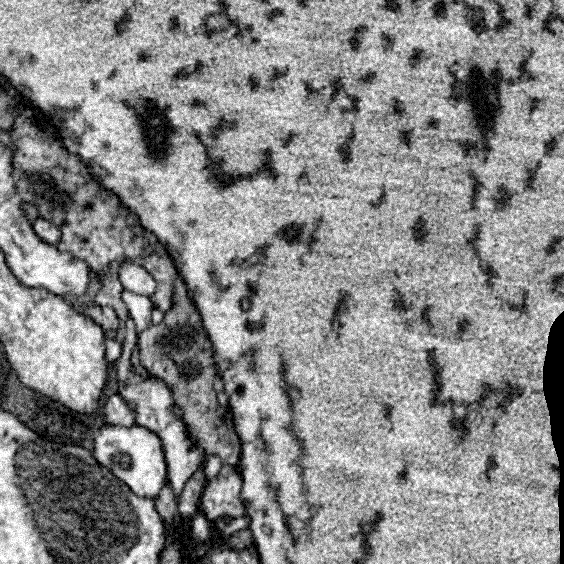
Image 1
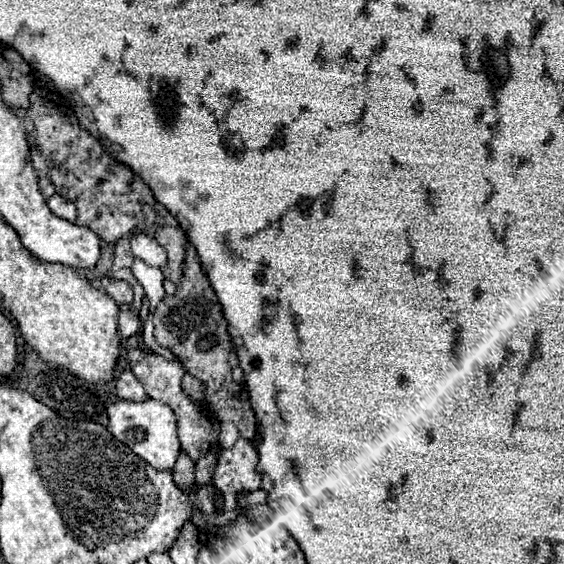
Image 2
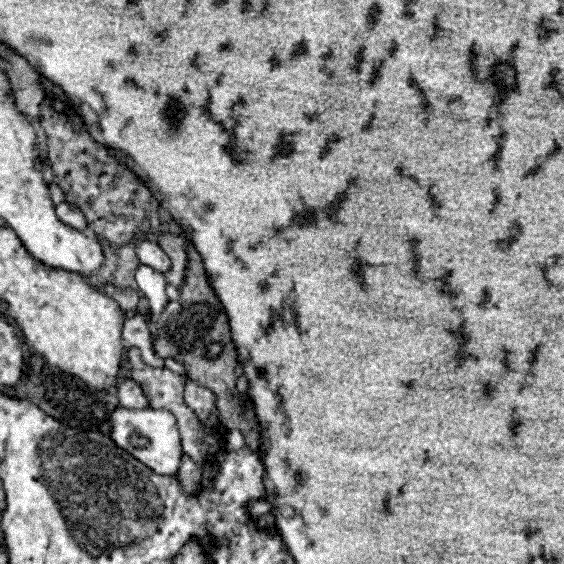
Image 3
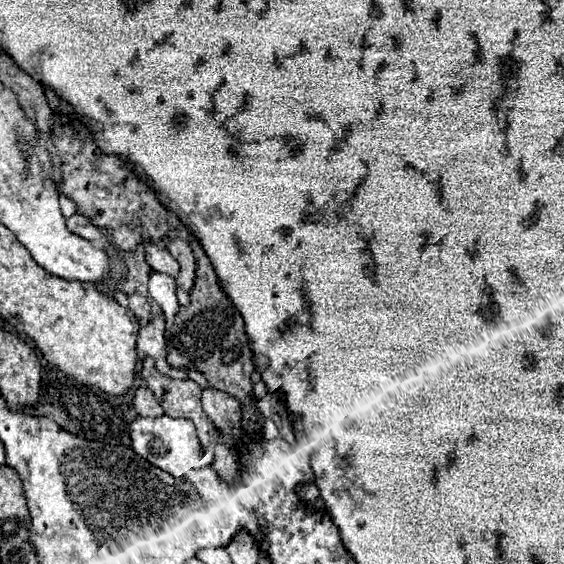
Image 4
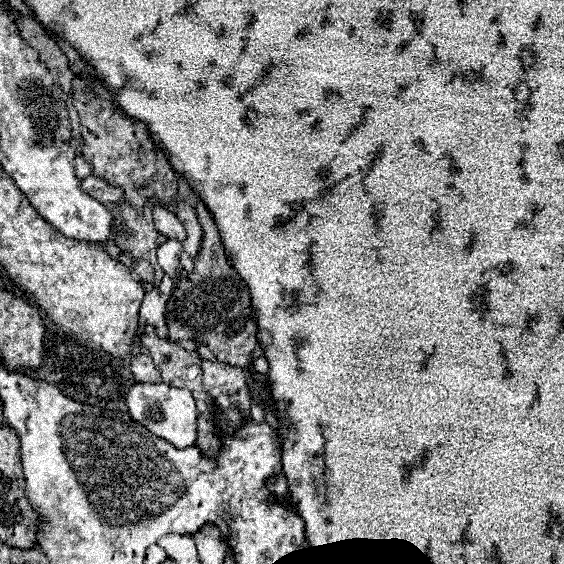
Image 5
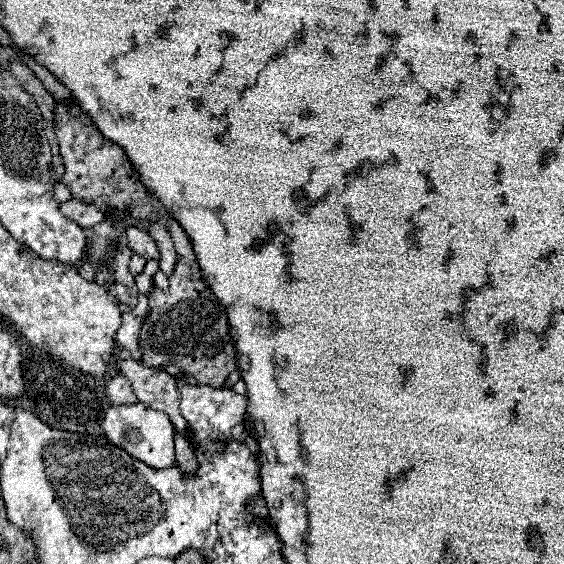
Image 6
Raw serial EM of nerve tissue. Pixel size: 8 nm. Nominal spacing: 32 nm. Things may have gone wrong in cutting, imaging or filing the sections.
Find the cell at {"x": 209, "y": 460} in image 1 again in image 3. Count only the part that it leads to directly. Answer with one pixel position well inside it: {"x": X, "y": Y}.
{"x": 234, "y": 441}

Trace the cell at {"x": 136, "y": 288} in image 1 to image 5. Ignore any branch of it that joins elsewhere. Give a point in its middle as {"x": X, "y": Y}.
{"x": 166, "y": 223}

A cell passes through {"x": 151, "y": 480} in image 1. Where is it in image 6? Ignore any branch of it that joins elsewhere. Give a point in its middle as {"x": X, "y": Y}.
{"x": 148, "y": 436}

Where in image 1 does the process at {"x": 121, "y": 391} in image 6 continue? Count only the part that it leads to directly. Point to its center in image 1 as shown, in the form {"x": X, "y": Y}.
{"x": 116, "y": 412}

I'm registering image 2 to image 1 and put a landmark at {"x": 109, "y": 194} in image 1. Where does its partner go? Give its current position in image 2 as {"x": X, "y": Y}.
{"x": 122, "y": 169}

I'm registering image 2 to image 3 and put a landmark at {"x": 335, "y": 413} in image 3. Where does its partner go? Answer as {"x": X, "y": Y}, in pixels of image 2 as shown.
{"x": 330, "y": 403}

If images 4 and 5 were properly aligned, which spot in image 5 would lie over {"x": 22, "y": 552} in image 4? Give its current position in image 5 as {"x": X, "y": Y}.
{"x": 14, "y": 511}

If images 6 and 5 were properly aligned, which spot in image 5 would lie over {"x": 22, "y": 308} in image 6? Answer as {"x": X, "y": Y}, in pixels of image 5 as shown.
{"x": 44, "y": 283}

